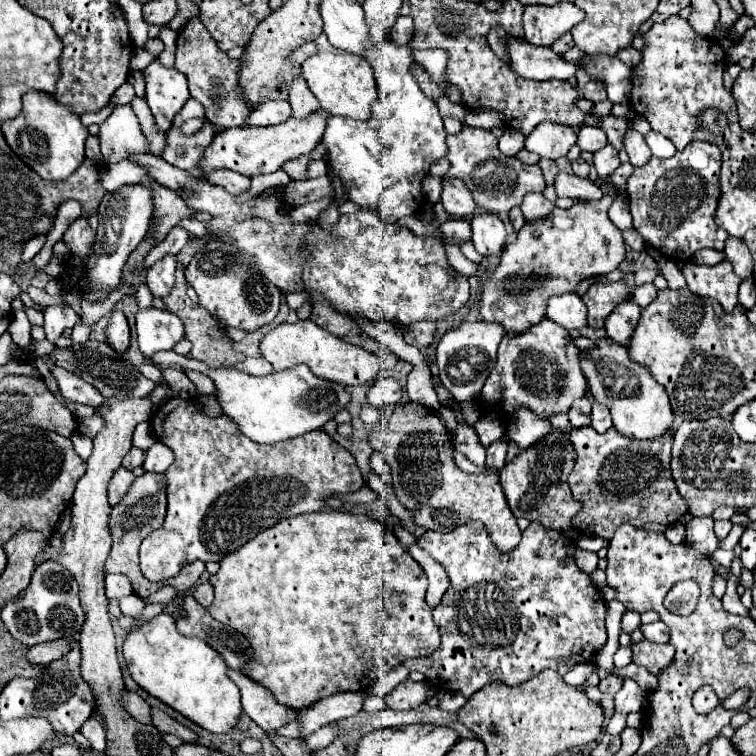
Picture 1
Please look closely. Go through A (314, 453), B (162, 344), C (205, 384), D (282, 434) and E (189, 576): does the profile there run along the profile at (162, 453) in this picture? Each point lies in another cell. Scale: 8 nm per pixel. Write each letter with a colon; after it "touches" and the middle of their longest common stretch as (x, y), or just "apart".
A: touches (170, 450)
B: apart
C: apart
D: apart
E: touches (155, 472)

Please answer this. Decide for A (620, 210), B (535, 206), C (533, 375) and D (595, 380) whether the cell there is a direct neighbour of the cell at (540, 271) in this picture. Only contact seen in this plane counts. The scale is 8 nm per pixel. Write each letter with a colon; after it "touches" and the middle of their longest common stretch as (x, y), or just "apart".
A: touches (610, 218)
B: touches (542, 217)
C: touches (526, 329)
D: apart

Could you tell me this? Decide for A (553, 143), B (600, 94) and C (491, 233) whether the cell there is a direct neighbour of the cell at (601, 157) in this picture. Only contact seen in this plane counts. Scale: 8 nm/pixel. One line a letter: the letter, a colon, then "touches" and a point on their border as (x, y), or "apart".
A: apart
B: apart
C: apart

